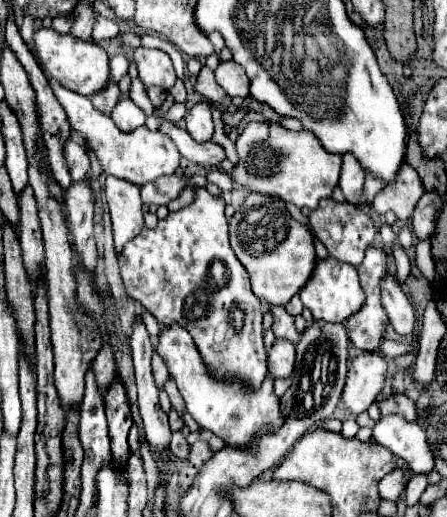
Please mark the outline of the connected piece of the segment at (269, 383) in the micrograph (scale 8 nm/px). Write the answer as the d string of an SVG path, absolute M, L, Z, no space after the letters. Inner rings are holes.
M179 325L165 327L155 349L159 355L167 361L169 375L177 381L179 393L185 399L187 411L193 415L193 419L213 435L219 435L227 447L249 447L251 437L257 437L257 433L269 433L277 431L285 423L285 415L281 413L279 397L273 391L273 377L267 375L259 389L249 389L247 383L243 383L239 377L223 379L215 377L203 363L203 357L189 335L187 329Z

